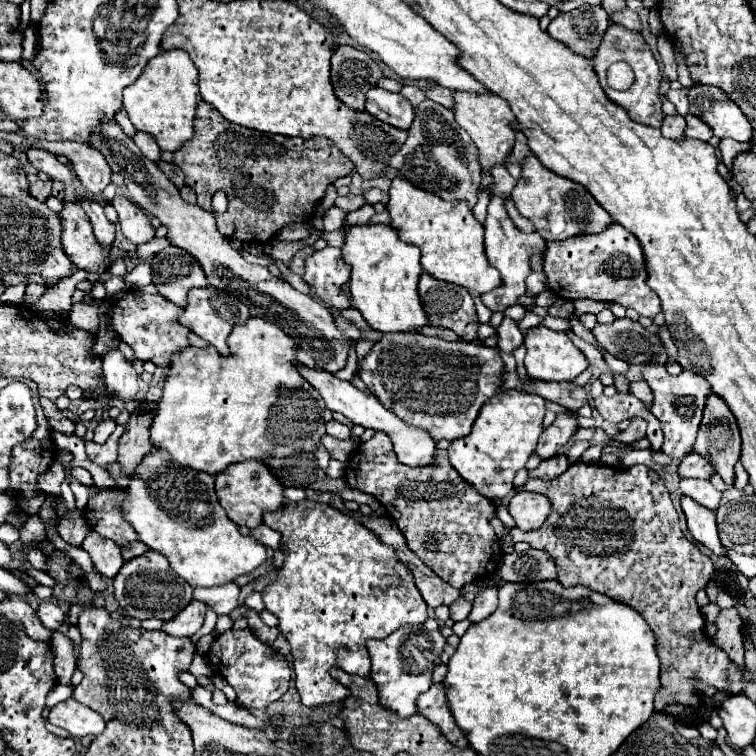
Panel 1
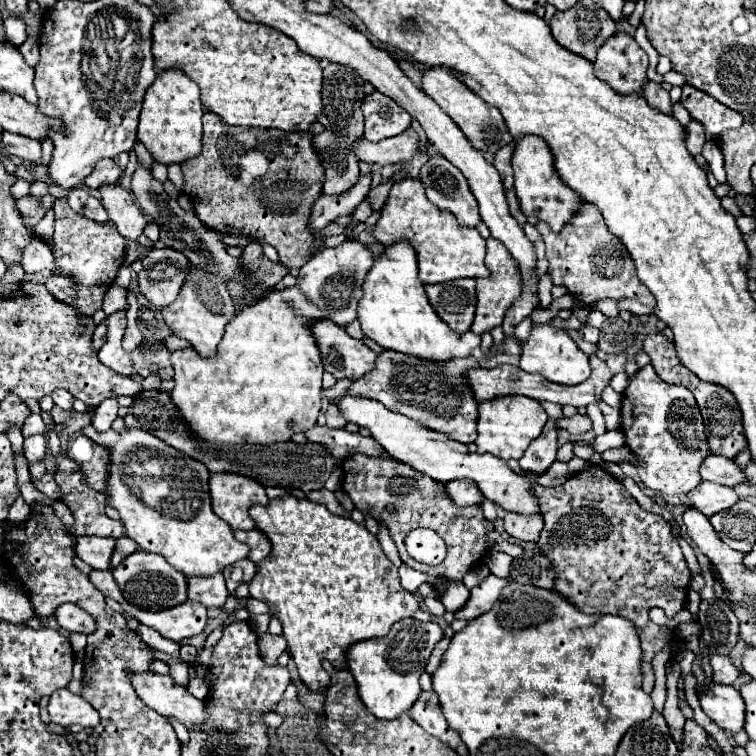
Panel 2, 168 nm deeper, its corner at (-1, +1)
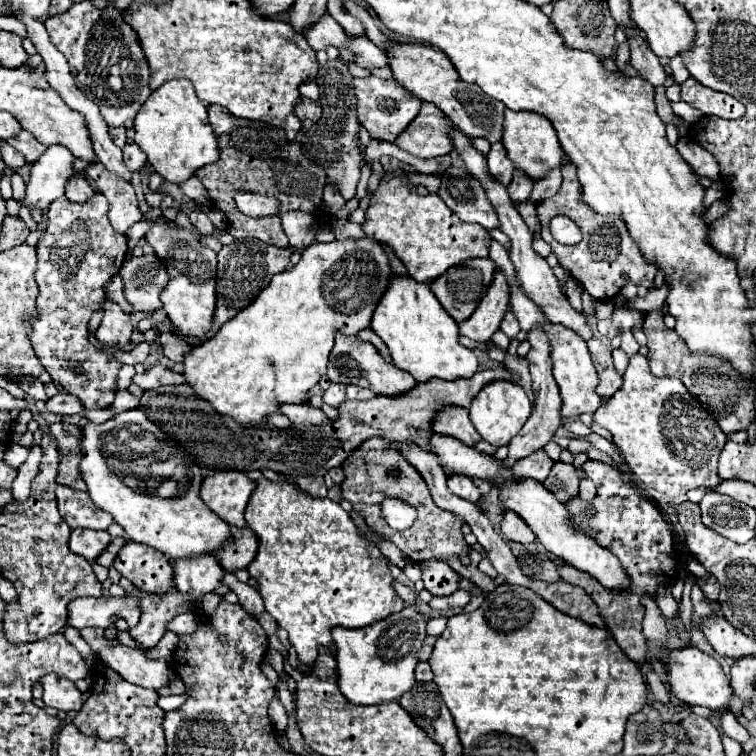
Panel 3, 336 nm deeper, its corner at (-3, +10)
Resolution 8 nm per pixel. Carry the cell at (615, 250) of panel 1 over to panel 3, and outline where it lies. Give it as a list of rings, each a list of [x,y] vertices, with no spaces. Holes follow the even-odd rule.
[[[572,162],[562,166],[562,178],[564,180],[562,180],[560,190],[552,198],[542,200],[538,204],[538,220],[542,224],[542,238],[552,246],[552,252],[558,256],[560,266],[568,270],[594,300],[612,300],[624,288],[626,282],[652,288],[658,268],[652,262],[644,260],[640,246],[630,238],[624,220],[620,216],[602,216],[580,200],[582,186],[576,178],[576,166]],[[556,214],[566,214],[578,224],[584,236],[580,244],[562,246],[550,236],[550,230],[548,230],[550,216],[556,216]]]

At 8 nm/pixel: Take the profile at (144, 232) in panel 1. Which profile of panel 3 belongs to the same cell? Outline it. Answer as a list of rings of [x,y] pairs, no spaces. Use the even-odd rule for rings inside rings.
[[[100,162],[88,164],[84,174],[94,180],[98,192],[102,192],[108,200],[108,220],[116,232],[124,234],[132,224],[140,222],[142,212],[138,208],[138,198],[134,194],[132,184],[122,182],[122,178],[114,178]]]

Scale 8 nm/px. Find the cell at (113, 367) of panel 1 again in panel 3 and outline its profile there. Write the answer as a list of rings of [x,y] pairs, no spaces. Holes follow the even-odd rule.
[[[110,298],[104,300],[102,310],[104,310],[104,318],[100,322],[100,328],[96,330],[96,338],[106,346],[130,344],[130,336],[132,336],[130,316],[124,314],[120,310],[120,306],[116,302],[112,302]]]

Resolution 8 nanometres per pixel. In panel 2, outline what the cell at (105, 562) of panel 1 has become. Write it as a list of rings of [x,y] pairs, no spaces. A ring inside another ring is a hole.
[[[78,537],[76,539],[76,553],[78,557],[88,563],[92,569],[110,569],[110,559],[114,553],[116,541],[106,537]]]

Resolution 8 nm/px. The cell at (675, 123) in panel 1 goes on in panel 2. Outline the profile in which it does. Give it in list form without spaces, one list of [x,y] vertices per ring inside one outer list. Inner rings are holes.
[[[648,81],[644,85],[644,99],[648,101],[650,107],[656,107],[660,113],[664,115],[670,115],[672,111],[672,101],[670,101],[670,95],[666,89],[662,89],[658,83],[654,81]]]

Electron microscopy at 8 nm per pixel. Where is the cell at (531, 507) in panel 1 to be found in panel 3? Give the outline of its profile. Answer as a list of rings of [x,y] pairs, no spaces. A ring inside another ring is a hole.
[[[504,512],[502,520],[500,520],[500,532],[512,540],[512,542],[518,542],[518,544],[530,544],[534,542],[534,532],[530,532],[530,528],[526,526],[526,522],[522,522],[522,518],[514,512]]]

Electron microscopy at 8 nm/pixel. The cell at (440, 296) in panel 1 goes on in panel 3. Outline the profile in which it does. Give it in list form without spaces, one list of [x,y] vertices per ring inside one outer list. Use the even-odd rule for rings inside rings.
[[[470,258],[470,260],[464,260],[464,262],[456,264],[456,266],[452,266],[442,276],[438,276],[436,280],[432,280],[430,282],[430,290],[434,292],[434,296],[438,298],[438,302],[444,306],[444,310],[456,322],[464,322],[466,318],[470,318],[472,306],[478,304],[478,300],[490,288],[490,284],[494,280],[494,272],[496,272],[496,266],[494,266],[494,262],[490,258]]]

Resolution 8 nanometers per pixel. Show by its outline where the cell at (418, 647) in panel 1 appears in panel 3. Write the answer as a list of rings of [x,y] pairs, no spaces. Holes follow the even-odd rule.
[[[404,608],[398,614],[356,630],[334,626],[332,638],[336,642],[338,688],[350,704],[366,706],[384,700],[396,700],[416,684],[416,652],[426,638],[426,620],[414,608]]]

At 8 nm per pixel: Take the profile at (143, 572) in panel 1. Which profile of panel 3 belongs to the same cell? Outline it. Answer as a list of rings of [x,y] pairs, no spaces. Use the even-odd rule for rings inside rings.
[[[128,542],[118,552],[114,568],[138,590],[148,594],[166,594],[174,590],[170,560],[158,554],[158,550],[150,550],[150,546]]]

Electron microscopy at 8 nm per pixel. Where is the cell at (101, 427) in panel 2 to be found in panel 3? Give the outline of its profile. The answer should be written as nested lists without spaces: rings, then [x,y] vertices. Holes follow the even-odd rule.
[[[118,390],[118,392],[116,392],[116,400],[112,402],[110,410],[116,414],[116,412],[132,410],[132,408],[138,408],[138,398],[132,396],[128,390]]]

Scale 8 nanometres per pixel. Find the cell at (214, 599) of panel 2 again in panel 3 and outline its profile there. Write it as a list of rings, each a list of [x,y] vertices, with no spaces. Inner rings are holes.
[[[210,554],[194,558],[178,558],[172,562],[174,586],[178,592],[186,592],[192,598],[202,598],[220,586],[224,570],[218,566],[216,558]]]

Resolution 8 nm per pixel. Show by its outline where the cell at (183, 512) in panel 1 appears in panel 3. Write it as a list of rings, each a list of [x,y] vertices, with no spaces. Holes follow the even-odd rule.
[[[134,408],[116,414],[104,424],[84,424],[80,452],[80,476],[88,486],[92,502],[100,510],[112,514],[114,524],[120,524],[134,542],[148,544],[172,560],[212,554],[218,546],[226,546],[226,542],[230,542],[230,526],[220,516],[210,512],[210,508],[206,508],[198,498],[202,484],[200,468],[186,454],[186,450],[172,444],[172,440],[158,426],[154,426],[144,412]]]

